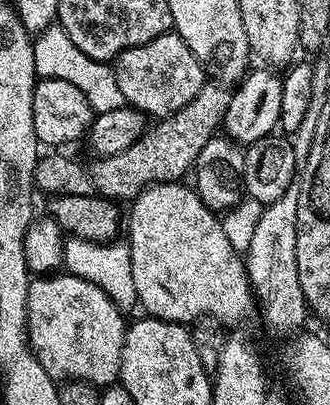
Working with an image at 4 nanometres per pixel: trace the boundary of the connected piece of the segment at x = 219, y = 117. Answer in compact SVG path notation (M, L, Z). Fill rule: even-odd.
M203 84L202 91L184 108L178 109L172 116L163 116L155 129L147 128L139 140L126 150L94 159L88 165L88 172L95 190L109 199L133 199L149 186L181 182L185 178L182 176L197 166L200 151L204 151L204 143L208 143L225 122L231 94L225 84Z

